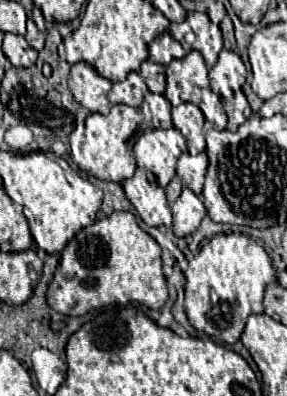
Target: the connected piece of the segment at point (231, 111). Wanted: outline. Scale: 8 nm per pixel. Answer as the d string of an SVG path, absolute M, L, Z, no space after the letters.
M222 49L218 63L210 69L210 85L212 91L222 97L222 105L228 116L228 131L236 131L252 115L252 109L242 90L244 81L246 67L242 59L236 53Z

